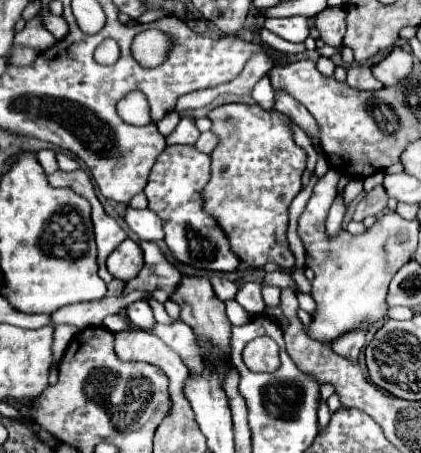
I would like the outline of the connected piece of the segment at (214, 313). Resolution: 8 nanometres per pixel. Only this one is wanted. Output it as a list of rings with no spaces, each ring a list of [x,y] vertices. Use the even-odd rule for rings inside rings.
[[[182,277],[176,293],[170,295],[172,301],[176,301],[182,307],[180,319],[192,327],[192,331],[198,337],[208,337],[214,345],[214,357],[216,365],[222,363],[226,355],[230,355],[230,321],[224,313],[224,301],[220,301],[206,277]]]

